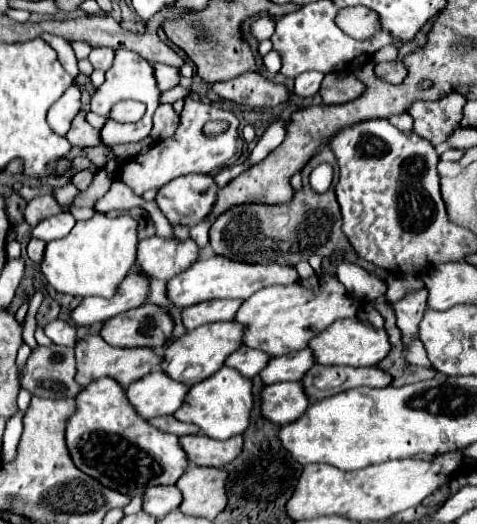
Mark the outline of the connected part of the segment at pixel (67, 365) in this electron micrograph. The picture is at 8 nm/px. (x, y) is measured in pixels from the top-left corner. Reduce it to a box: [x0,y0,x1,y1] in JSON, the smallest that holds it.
[20,345,82,399]

